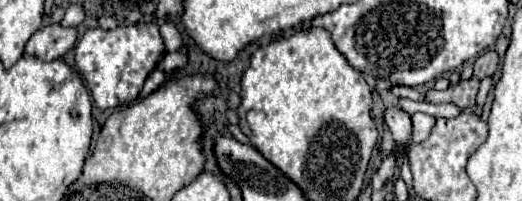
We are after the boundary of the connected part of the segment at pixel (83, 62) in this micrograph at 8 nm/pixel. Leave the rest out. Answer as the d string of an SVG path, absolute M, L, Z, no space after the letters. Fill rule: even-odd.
M155 21L135 23L135 25L127 25L127 27L115 27L111 31L105 31L99 27L89 29L81 37L81 41L77 43L77 49L75 49L75 65L81 71L85 83L91 91L91 97L99 109L113 109L113 107L119 107L127 101L137 99L147 75L161 63L163 57L165 57L165 43L163 43L163 37L159 33L159 25Z

